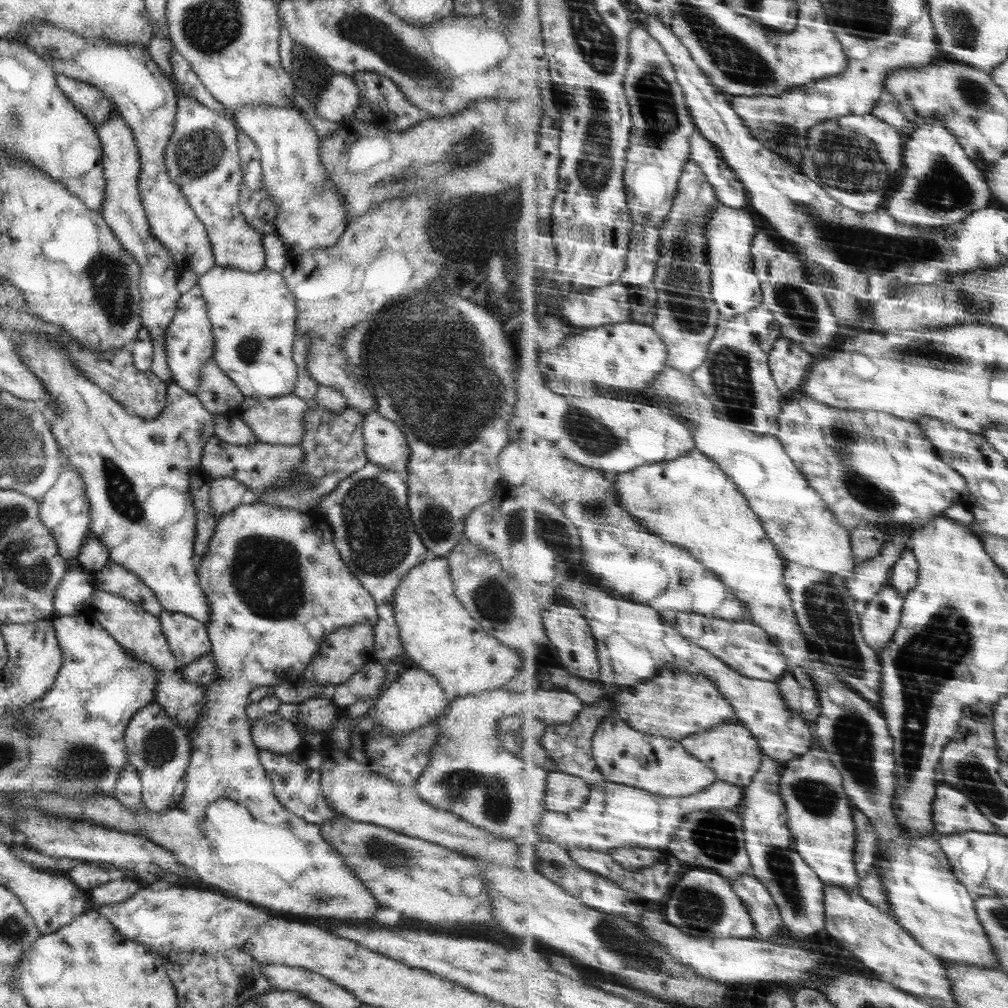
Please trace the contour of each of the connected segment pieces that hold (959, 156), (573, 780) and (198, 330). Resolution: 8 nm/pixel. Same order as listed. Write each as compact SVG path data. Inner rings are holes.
M936 117L934 121L924 120L912 140L906 146L906 178L904 184L888 200L888 212L902 224L948 227L965 222L977 210L990 206L994 198L988 176L969 156L961 140L954 135L946 123Z
M552 771L549 773L546 802L550 811L571 813L587 806L592 791L593 785L581 776Z
M197 286L181 294L172 324L168 326L164 338L168 367L172 372L173 382L185 392L197 396L199 372L204 362L213 357L212 325L202 291Z

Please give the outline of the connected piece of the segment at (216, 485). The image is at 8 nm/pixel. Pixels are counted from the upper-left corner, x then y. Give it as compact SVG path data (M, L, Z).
M234 478L212 479L209 486L209 502L216 518L242 505L242 497L247 490Z

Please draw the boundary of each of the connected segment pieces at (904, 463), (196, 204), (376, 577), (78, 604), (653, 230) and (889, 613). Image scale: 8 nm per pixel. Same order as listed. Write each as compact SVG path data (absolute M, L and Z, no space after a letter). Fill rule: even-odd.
M814 398L794 400L782 411L779 420L781 432L777 435L796 464L804 468L810 484L821 492L837 513L840 523L851 531L861 525L878 525L887 531L897 526L925 526L932 519L956 504L970 504L969 480L958 469L948 464L937 445L914 421L904 420L878 409L841 409Z
M176 87L176 116L174 116L174 134L166 144L165 161L168 176L188 199L190 208L206 227L207 235L214 251L214 262L222 268L233 268L244 272L260 272L266 268L266 253L262 243L262 233L252 228L244 218L239 206L242 182L242 164L240 164L237 136L239 128L231 116L222 116L220 112L200 104Z
M367 461L362 468L342 480L315 509L332 527L334 546L342 561L375 600L378 620L373 627L374 658L383 662L404 654L393 609L396 588L413 566L435 557L422 544L414 529L408 508L408 490L401 473Z
M77 566L64 575L54 592L55 615L76 615L95 591L91 583L91 573Z
M636 225L632 232L629 263L622 275L627 286L654 283L662 258L662 232L659 227Z
M888 585L876 599L863 608L861 615L866 643L879 652L890 647L901 627L905 596Z

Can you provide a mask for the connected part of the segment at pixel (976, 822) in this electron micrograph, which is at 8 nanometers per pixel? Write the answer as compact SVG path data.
M945 781L938 784L938 798L934 802L934 823L937 834L955 835L980 831L999 832L996 824L962 790Z

